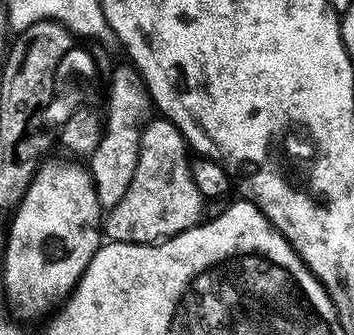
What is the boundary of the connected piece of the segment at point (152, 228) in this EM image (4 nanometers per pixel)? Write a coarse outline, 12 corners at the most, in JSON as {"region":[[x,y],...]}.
{"region":[[172,120],[141,134],[108,241],[154,244],[194,228],[205,201]]}

